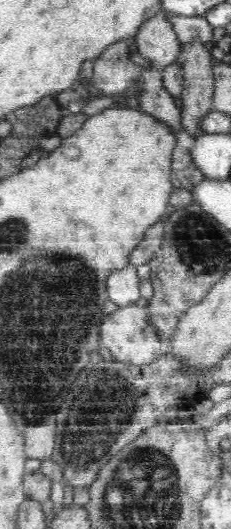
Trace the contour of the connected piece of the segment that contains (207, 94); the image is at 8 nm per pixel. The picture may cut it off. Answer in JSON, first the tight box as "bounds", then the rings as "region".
{"bounds":[176,43,215,138],"region":[[[185,43],[181,46],[181,52],[176,61],[182,66],[184,74],[184,88],[178,97],[180,99],[182,125],[184,125],[185,132],[190,134],[192,138],[198,138],[205,133],[201,120],[213,110],[211,101],[215,81],[212,72],[212,57],[212,54],[205,48],[205,44]]]}

